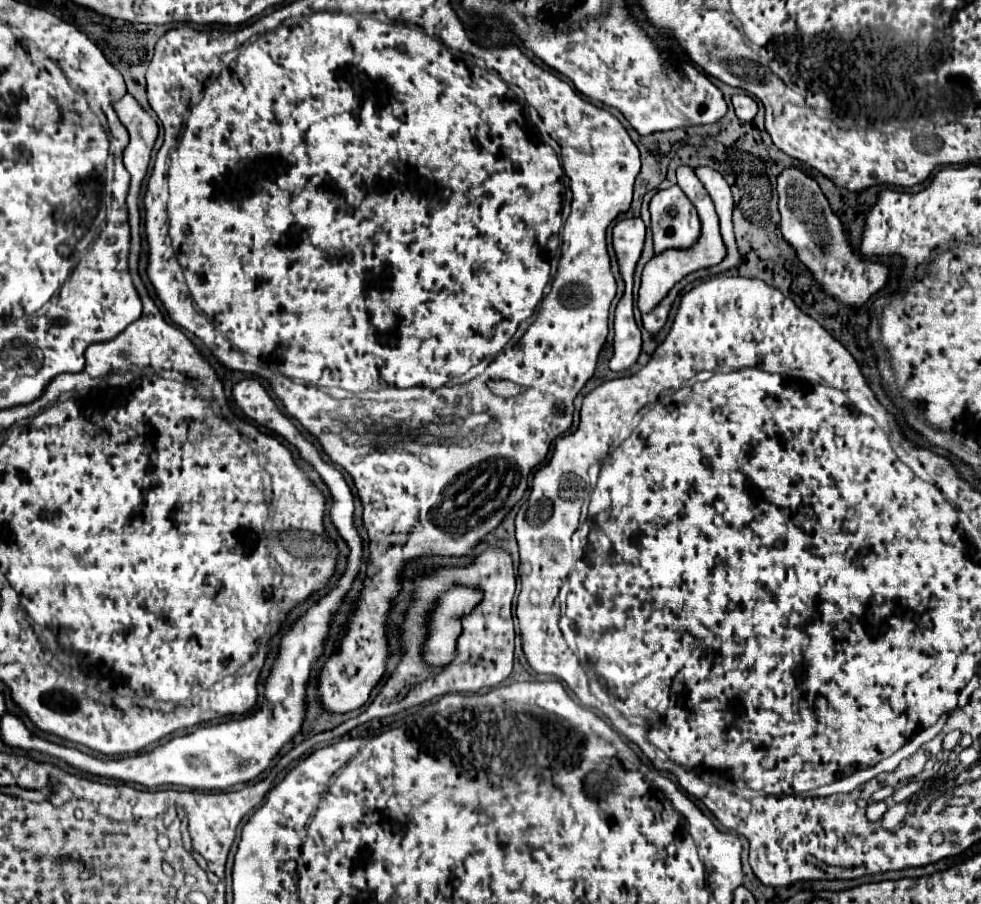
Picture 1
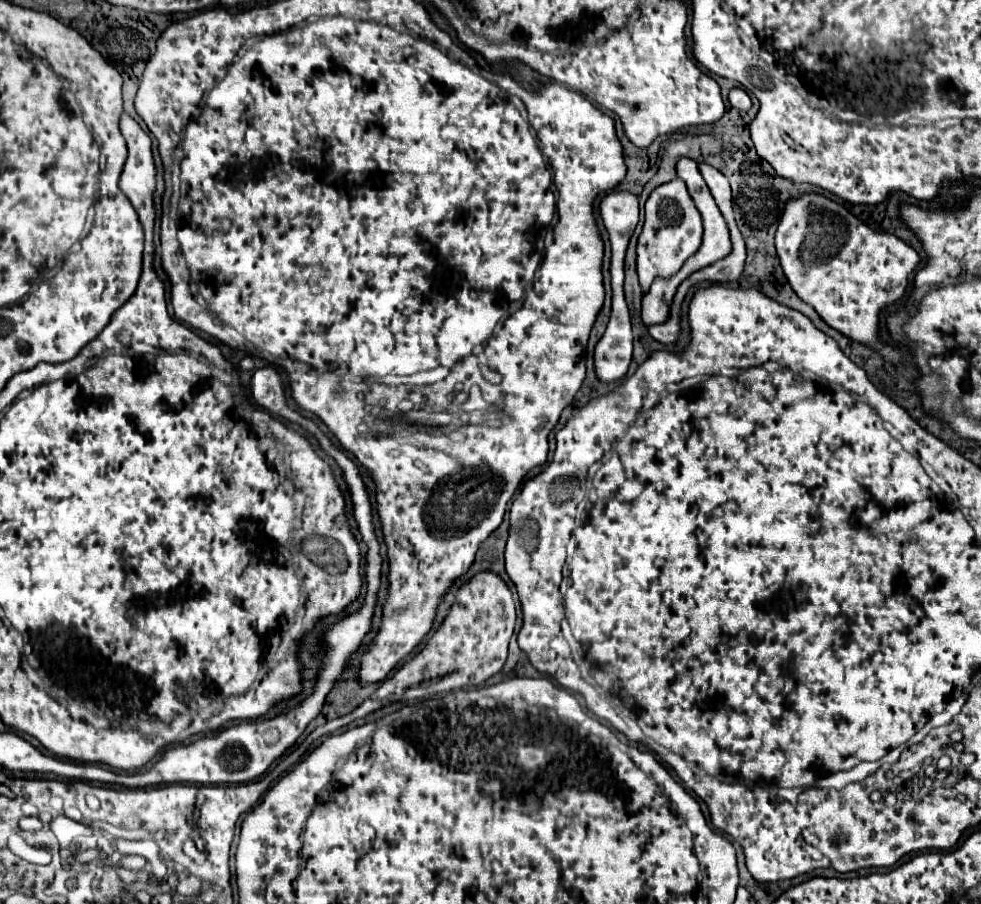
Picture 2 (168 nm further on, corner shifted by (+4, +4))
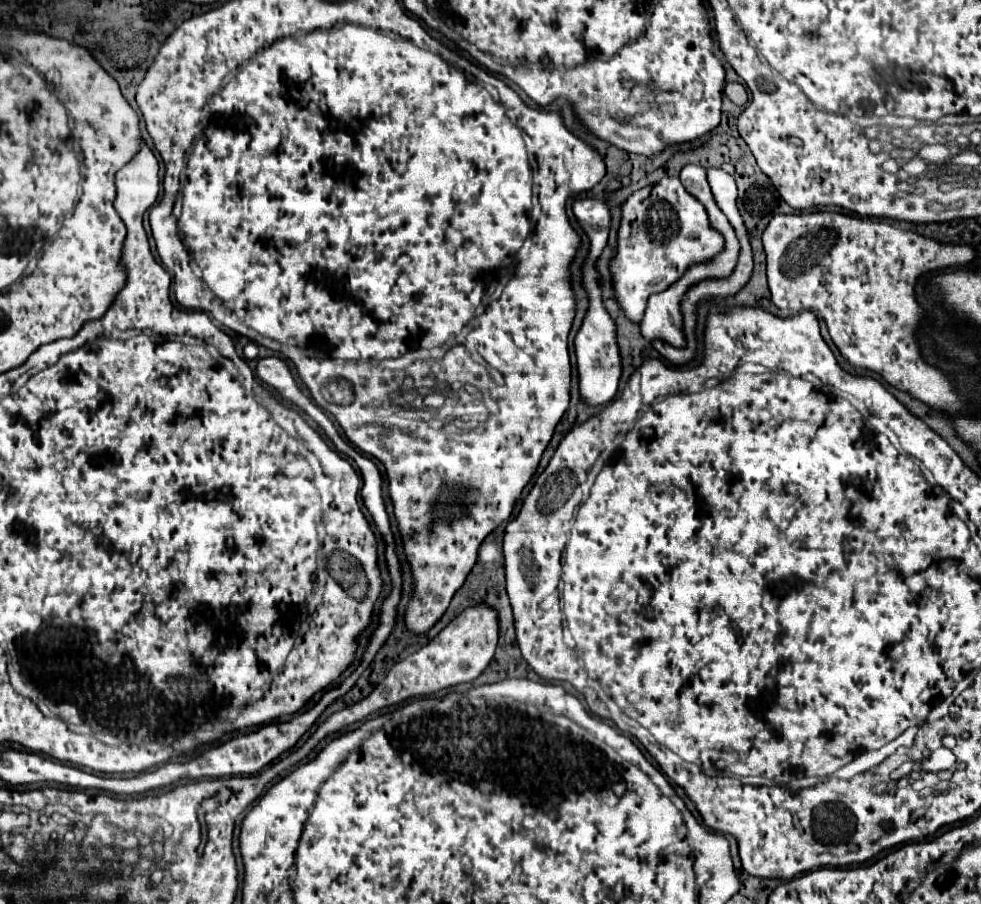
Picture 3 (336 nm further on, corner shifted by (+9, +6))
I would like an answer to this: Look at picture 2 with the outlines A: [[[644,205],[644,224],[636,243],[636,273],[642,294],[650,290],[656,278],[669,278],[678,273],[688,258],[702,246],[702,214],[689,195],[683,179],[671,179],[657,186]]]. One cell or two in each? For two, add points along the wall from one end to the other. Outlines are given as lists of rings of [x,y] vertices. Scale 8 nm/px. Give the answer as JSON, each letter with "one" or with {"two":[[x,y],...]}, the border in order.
{"A":"one"}

